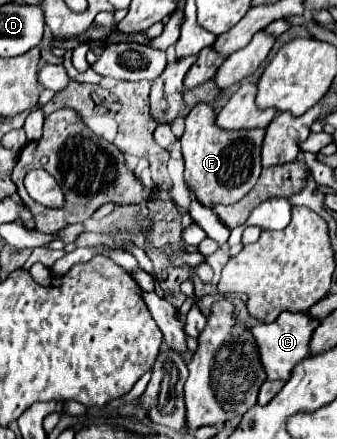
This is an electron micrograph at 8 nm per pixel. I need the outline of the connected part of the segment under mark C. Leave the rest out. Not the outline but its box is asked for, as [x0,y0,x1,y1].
[250,311,320,381]

